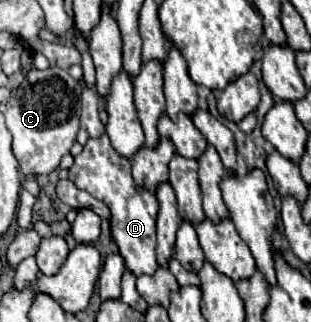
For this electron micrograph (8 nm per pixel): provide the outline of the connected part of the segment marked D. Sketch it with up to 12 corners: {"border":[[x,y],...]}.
{"border":[[106,133],[74,159],[78,189],[110,207],[134,275],[156,263],[158,201]]}

